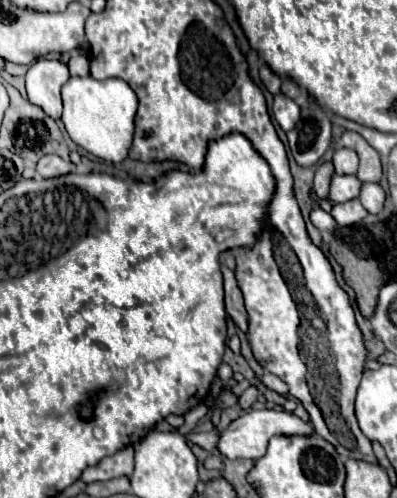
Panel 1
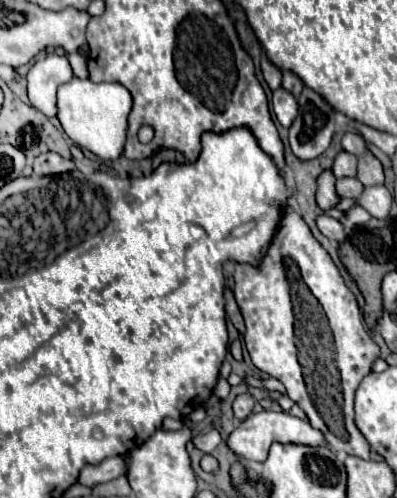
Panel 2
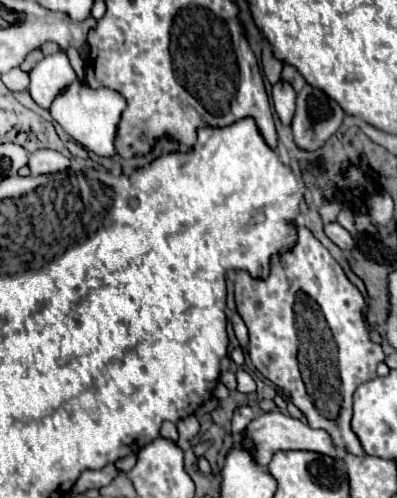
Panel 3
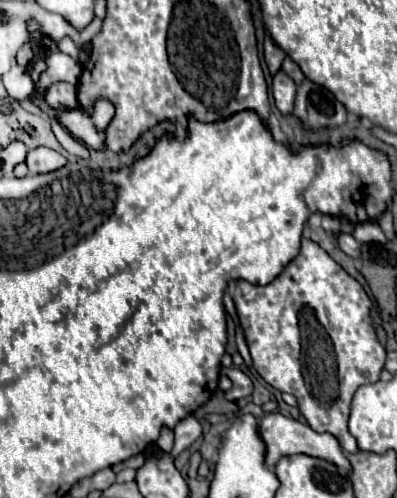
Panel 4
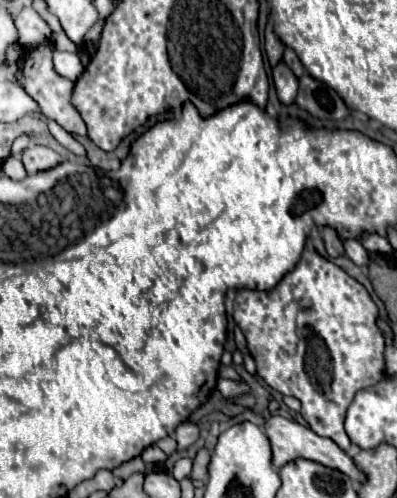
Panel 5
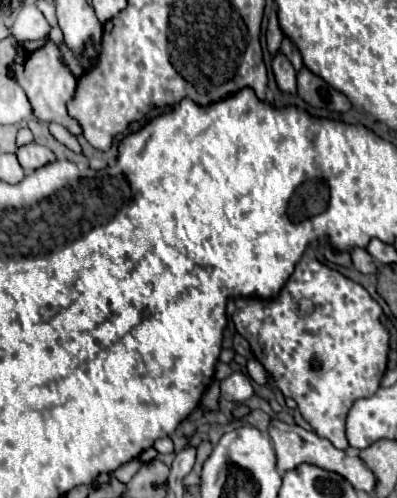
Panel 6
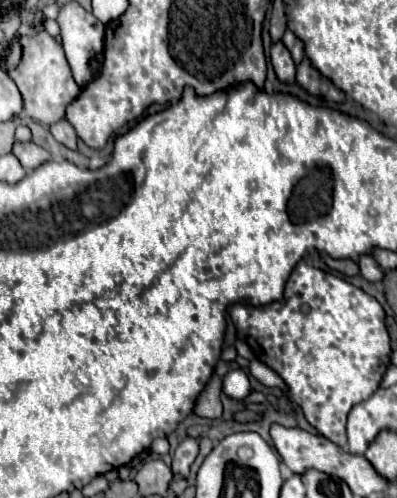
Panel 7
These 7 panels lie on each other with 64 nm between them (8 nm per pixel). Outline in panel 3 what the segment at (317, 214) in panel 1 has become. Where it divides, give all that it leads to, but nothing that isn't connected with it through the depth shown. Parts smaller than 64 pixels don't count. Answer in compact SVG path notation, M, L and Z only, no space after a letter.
M328 222L328 224L324 224L324 234L326 234L338 248L342 248L344 252L348 252L348 250L354 248L352 236L350 236L338 222Z

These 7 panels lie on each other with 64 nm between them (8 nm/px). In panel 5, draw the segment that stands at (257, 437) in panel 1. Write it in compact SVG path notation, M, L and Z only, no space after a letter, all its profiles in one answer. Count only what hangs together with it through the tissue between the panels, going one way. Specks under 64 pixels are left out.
M270 416L266 420L266 426L264 426L264 432L270 440L270 446L272 446L272 466L274 470L282 468L286 462L290 460L296 460L296 458L306 458L306 460L314 460L314 462L320 462L328 468L336 468L340 472L344 472L346 476L350 476L352 480L356 482L362 482L364 480L364 474L356 468L356 464L352 462L352 458L338 448L338 444L330 438L324 438L324 436L318 436L316 432L312 432L308 426L302 426L298 424L296 420L288 420L284 416Z

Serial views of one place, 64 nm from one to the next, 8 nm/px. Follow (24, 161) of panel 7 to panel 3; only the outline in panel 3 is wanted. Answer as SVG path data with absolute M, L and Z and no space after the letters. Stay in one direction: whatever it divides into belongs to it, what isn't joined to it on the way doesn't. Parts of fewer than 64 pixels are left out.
M38 150L30 156L28 166L32 170L32 176L54 174L54 172L70 168L70 160L66 156L62 156L60 152L56 152L56 150Z

